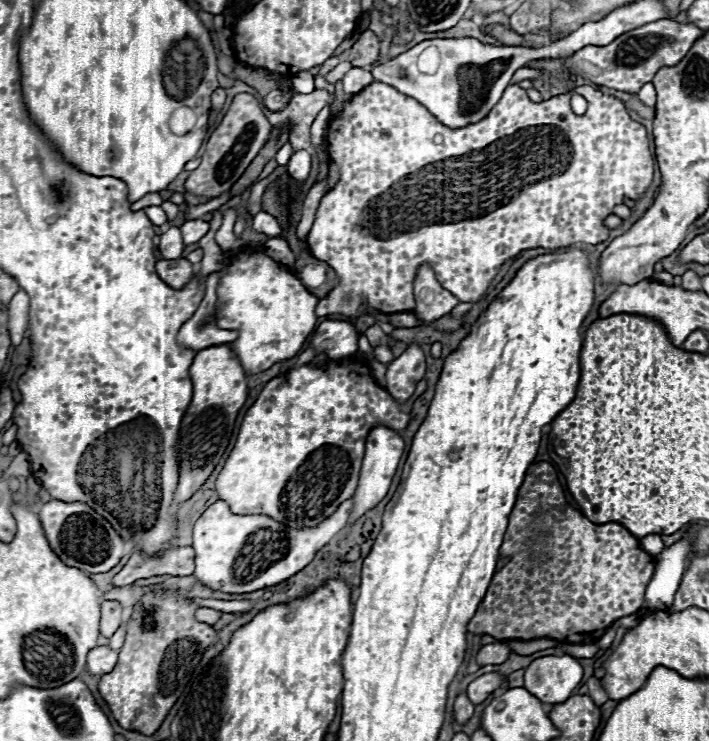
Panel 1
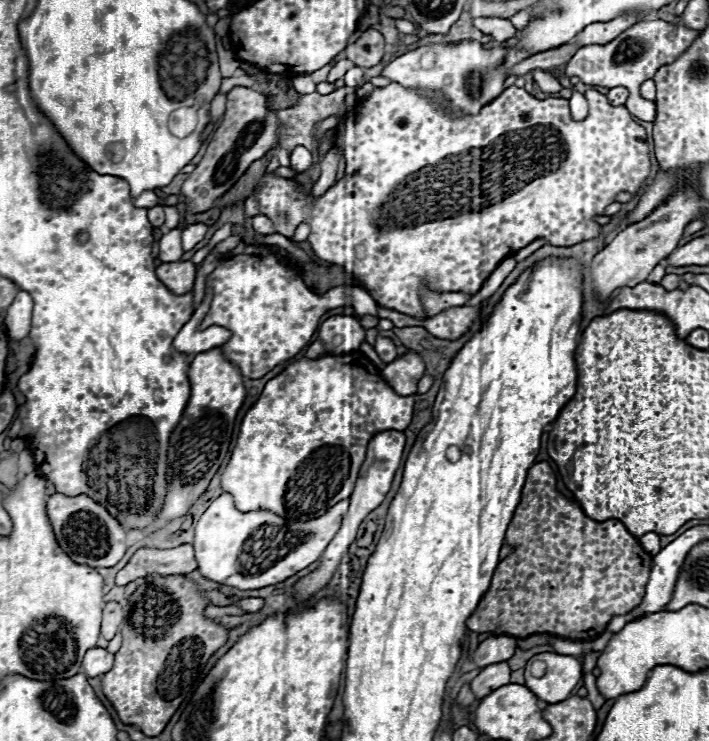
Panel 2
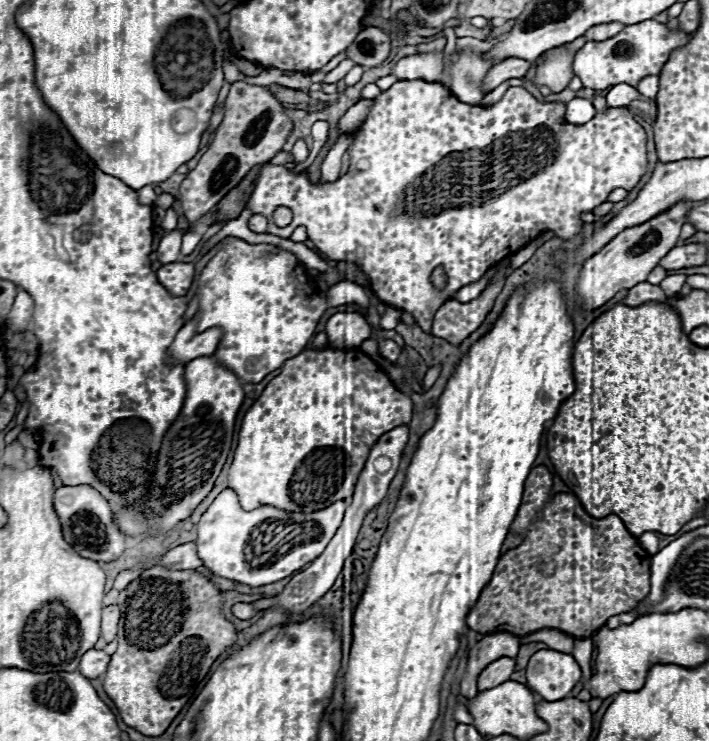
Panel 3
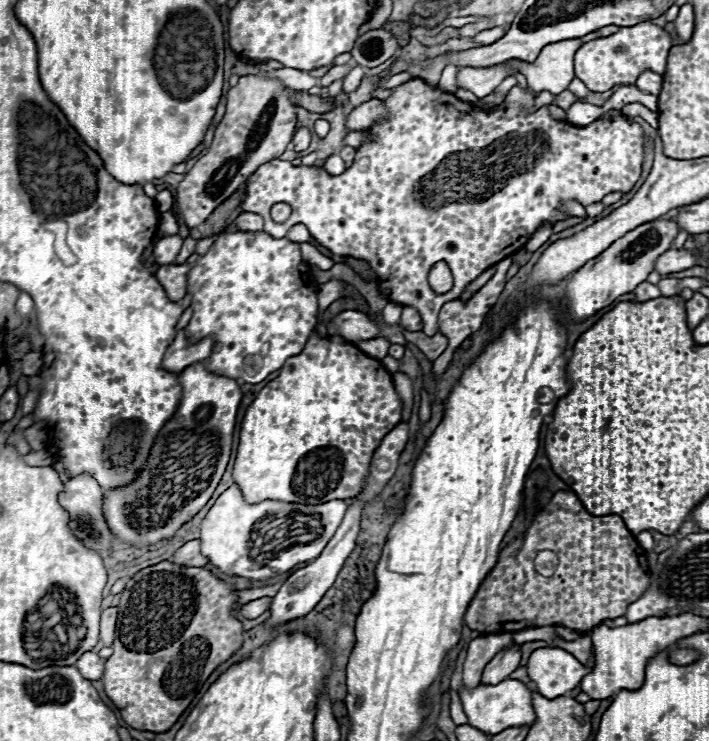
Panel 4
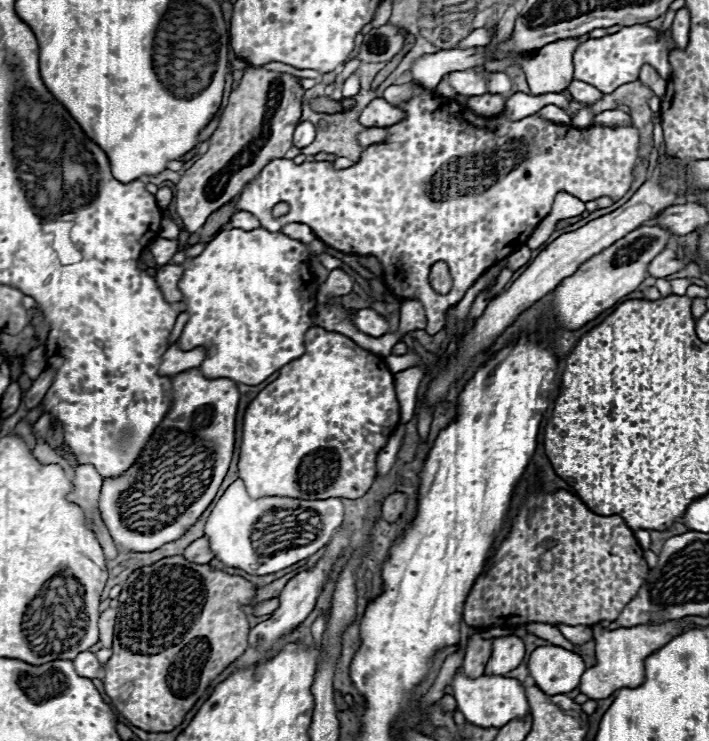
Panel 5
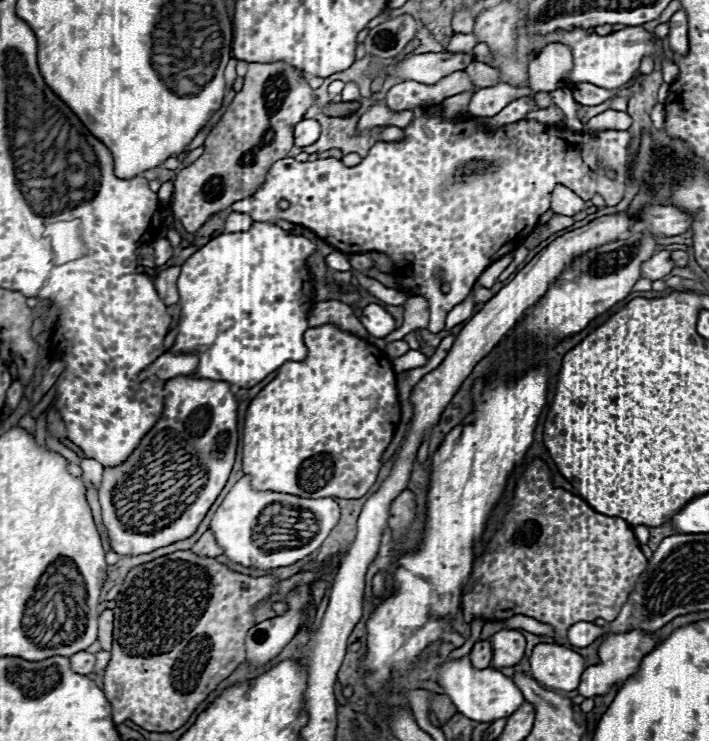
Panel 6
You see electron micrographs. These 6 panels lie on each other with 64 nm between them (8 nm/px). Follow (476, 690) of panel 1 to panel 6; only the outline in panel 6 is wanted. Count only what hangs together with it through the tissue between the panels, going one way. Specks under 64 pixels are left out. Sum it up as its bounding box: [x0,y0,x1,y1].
[490,630,526,670]

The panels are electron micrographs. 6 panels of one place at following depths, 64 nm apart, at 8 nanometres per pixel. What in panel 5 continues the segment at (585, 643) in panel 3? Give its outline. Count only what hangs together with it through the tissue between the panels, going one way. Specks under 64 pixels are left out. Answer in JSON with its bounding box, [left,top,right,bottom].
[520,623,578,652]

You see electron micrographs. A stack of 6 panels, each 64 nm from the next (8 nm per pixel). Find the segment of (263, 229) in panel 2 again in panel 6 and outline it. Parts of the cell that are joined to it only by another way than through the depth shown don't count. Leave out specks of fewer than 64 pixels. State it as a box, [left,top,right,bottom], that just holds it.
[224,212,254,232]

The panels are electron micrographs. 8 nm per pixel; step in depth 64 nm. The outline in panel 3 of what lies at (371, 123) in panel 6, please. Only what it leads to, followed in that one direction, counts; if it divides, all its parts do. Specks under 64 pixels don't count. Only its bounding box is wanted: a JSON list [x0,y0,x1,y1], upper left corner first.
[338,100,372,132]

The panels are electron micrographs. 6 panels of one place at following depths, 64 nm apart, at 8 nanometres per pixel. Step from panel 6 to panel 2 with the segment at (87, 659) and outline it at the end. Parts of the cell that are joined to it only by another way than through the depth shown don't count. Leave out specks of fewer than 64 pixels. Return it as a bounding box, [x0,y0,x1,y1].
[82,648,114,676]

